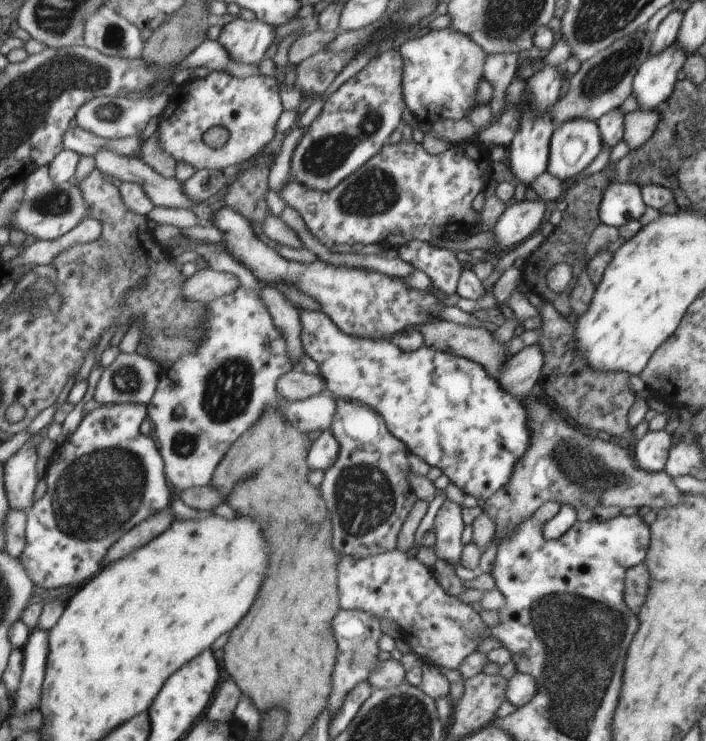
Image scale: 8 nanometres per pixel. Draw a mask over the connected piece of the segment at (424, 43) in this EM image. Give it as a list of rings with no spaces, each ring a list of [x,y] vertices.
[[[448,27],[404,41],[400,52],[404,57],[404,100],[419,122],[433,125],[442,119],[462,120],[470,113],[484,77],[486,53],[480,45]]]

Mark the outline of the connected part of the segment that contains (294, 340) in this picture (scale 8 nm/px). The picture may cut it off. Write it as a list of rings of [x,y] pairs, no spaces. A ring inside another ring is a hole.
[[[260,283],[262,290],[260,290],[260,296],[262,296],[262,302],[266,304],[268,312],[274,317],[275,324],[283,332],[283,336],[287,340],[288,344],[288,356],[292,358],[292,364],[298,366],[302,354],[305,350],[300,340],[300,332],[302,330],[302,324],[300,324],[300,316],[284,295],[278,288],[272,288],[272,286],[266,283]]]

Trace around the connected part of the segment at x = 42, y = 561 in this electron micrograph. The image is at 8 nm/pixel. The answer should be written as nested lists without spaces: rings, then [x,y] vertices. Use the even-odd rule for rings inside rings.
[[[142,404],[102,405],[86,415],[76,432],[58,445],[46,471],[48,492],[29,511],[28,546],[22,554],[39,589],[58,590],[86,584],[86,580],[96,576],[96,570],[102,570],[108,548],[112,548],[122,534],[168,508],[170,488],[166,484],[166,462],[154,440],[140,432],[144,418],[146,406]]]

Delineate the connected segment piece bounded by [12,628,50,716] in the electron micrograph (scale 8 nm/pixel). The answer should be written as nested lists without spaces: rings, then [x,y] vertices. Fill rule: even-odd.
[[[42,628],[33,631],[32,638],[25,648],[24,674],[20,692],[13,704],[12,716],[20,716],[28,710],[40,708],[44,680],[46,680],[46,664],[50,656],[50,633]]]

